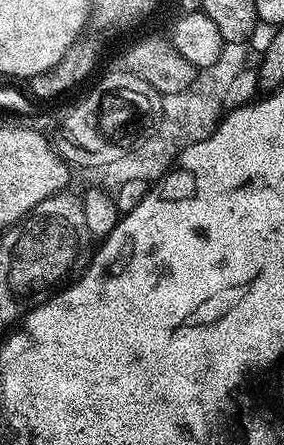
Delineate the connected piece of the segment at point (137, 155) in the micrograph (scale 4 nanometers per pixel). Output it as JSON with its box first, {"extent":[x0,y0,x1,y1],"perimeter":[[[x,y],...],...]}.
{"extent":[68,44,259,193],"perimeter":[[[224,44],[217,62],[202,68],[196,81],[187,89],[162,98],[160,121],[148,138],[137,143],[131,151],[106,160],[107,163],[100,171],[95,167],[75,167],[70,172],[68,188],[83,193],[88,186],[98,183],[107,189],[116,189],[128,181],[147,180],[151,183],[161,178],[176,162],[181,149],[189,147],[195,141],[205,140],[214,132],[226,113],[254,98],[254,91],[259,85],[253,68],[256,61],[257,55],[248,44]]]}

